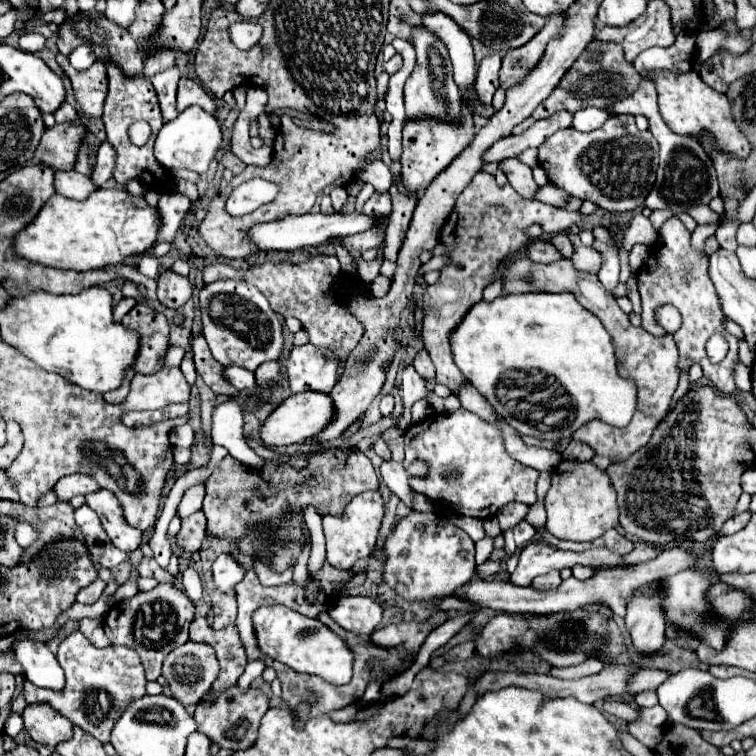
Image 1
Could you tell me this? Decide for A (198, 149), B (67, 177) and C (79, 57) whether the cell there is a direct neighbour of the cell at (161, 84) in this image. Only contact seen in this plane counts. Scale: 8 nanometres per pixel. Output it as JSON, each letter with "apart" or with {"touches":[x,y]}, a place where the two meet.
{"A":{"touches":[172,119]},"B":"apart","C":"apart"}

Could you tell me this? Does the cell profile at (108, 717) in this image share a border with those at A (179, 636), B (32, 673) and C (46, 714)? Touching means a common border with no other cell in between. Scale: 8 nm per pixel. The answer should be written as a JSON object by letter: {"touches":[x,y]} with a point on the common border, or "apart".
{"A":{"touches":[138,656]},"B":{"touches":[50,689]},"C":{"touches":[54,710]}}

